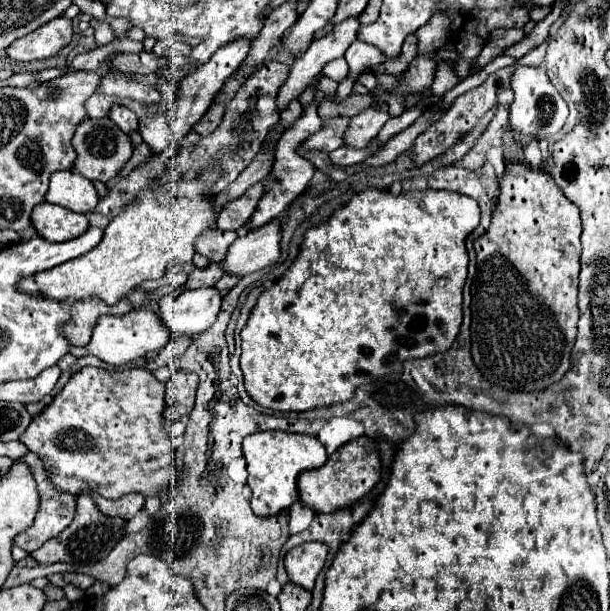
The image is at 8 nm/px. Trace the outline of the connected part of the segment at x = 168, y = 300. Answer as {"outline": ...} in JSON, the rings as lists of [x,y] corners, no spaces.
{"outline":[[[215,287],[189,289],[177,297],[167,295],[159,303],[159,315],[173,337],[195,337],[207,331],[219,313],[221,293]]]}

